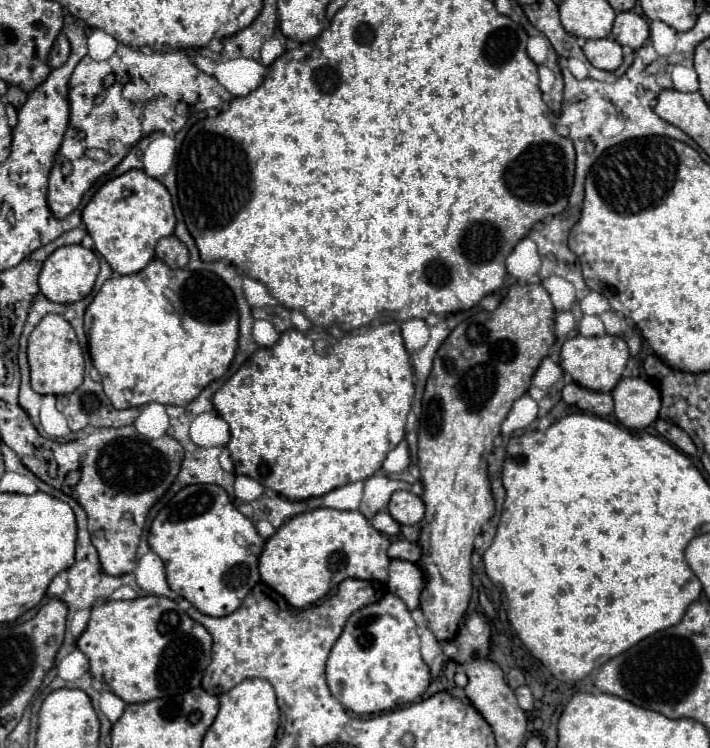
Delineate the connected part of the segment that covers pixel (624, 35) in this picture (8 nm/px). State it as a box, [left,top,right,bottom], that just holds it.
[612,11,648,49]

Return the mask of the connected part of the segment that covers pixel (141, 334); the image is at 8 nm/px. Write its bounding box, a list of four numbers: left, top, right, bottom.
[84,259,238,409]

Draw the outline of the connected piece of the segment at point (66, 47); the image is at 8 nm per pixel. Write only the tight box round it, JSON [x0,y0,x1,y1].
[50,33,70,69]

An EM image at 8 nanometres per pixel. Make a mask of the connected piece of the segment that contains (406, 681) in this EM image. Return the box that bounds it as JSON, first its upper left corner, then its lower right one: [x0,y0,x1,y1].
[326,593,430,715]

